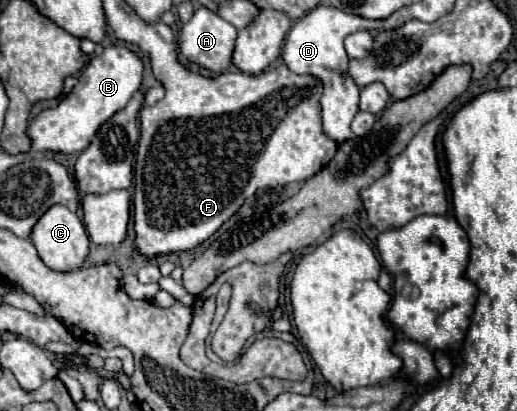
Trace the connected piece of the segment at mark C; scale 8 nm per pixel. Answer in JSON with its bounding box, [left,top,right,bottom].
[30,204,90,272]

